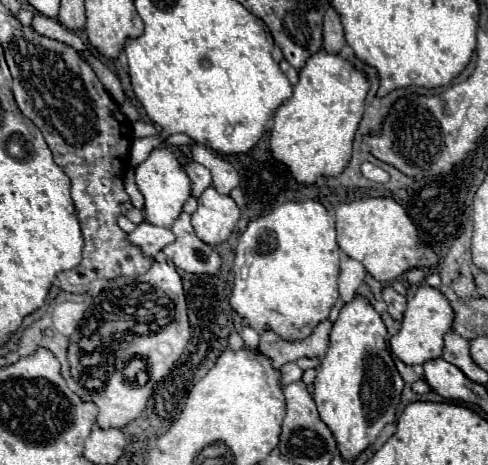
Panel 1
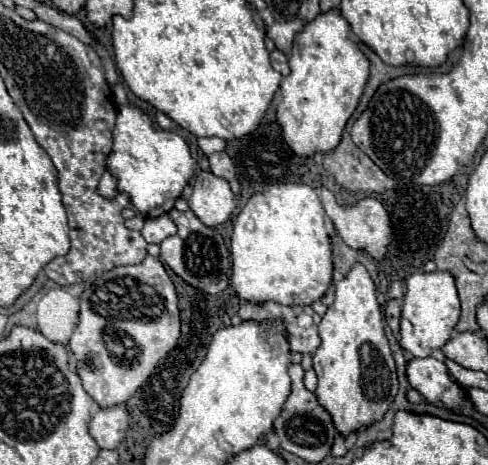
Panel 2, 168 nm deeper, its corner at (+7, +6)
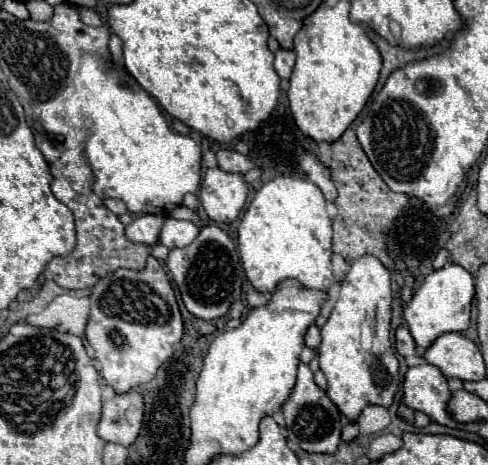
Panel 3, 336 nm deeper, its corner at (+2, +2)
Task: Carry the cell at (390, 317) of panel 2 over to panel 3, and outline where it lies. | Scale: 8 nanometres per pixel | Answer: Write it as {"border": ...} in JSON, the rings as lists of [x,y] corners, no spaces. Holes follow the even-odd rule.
{"border":[[[400,326],[396,330],[396,350],[406,358],[406,356],[416,356],[416,344],[412,334],[408,332],[406,326]]]}

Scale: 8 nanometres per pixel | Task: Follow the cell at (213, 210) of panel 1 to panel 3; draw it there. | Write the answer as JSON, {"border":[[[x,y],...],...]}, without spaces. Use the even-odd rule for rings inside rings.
{"border":[[[208,168],[200,188],[200,202],[214,222],[232,222],[244,208],[248,192],[250,186],[242,174]]]}

